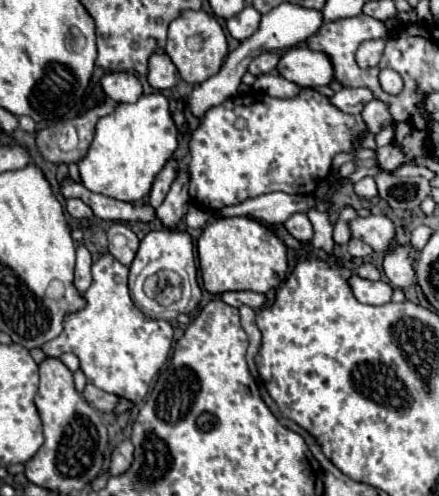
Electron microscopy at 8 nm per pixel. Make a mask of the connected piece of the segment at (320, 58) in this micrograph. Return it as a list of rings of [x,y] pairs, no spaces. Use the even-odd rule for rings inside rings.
[[[305,45],[291,47],[279,59],[277,73],[301,87],[319,87],[333,81],[333,67],[325,53],[311,51]]]

